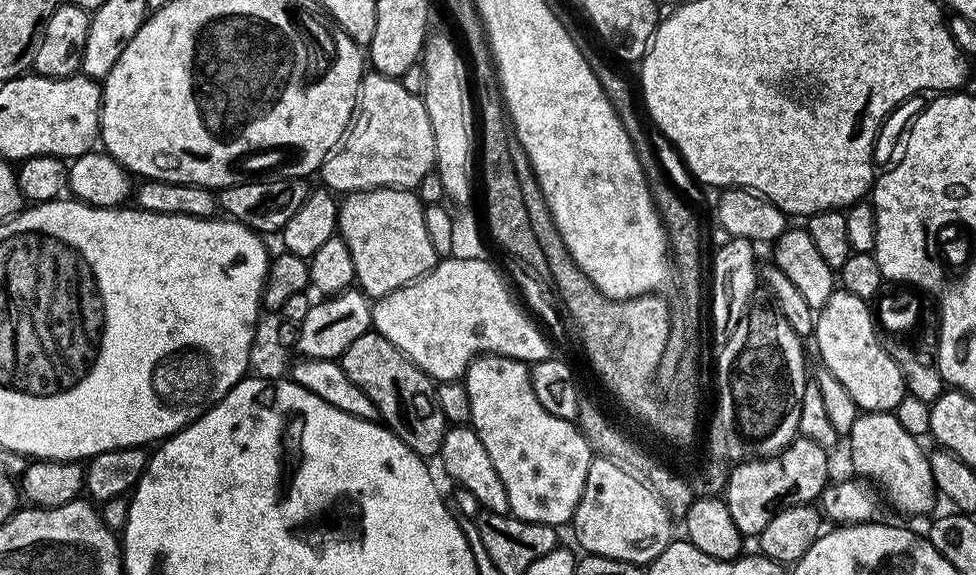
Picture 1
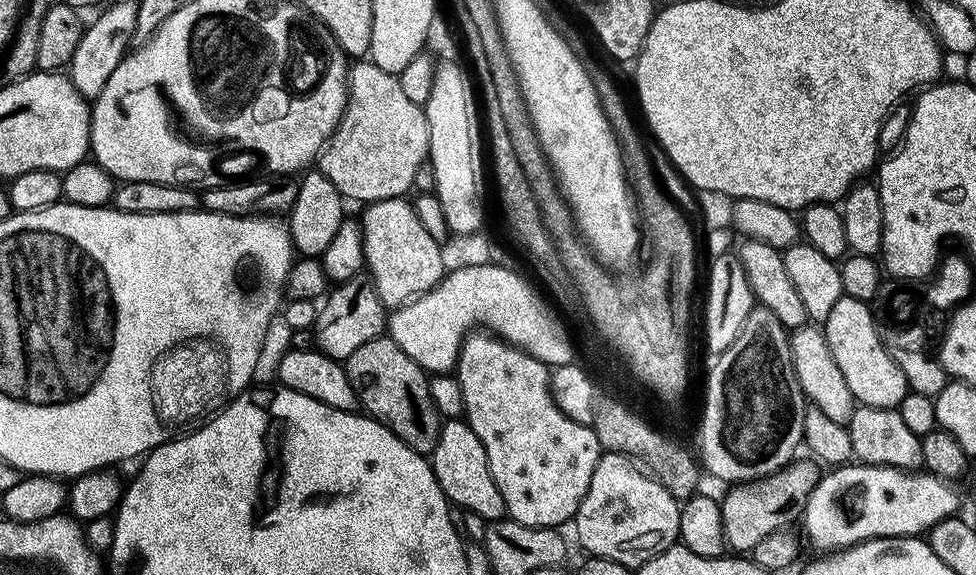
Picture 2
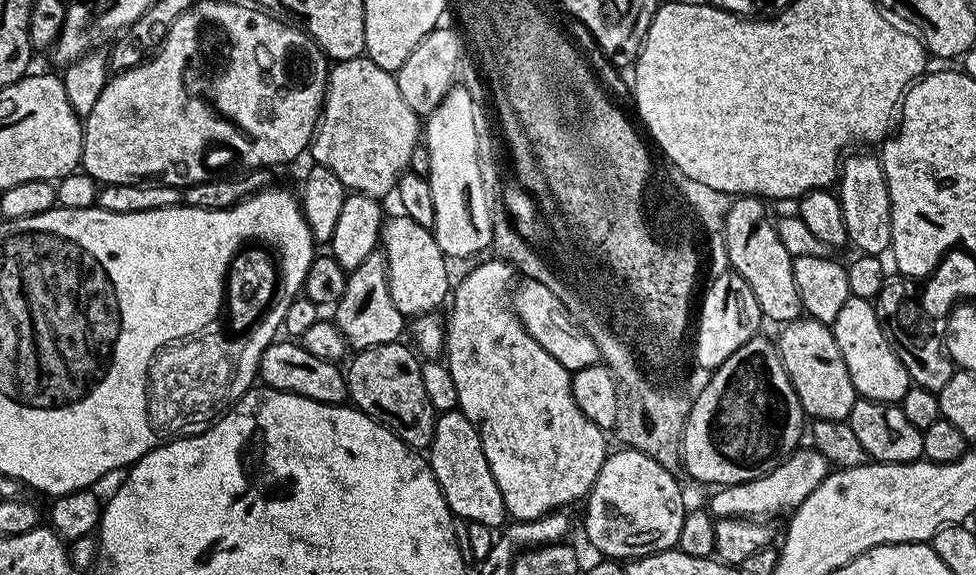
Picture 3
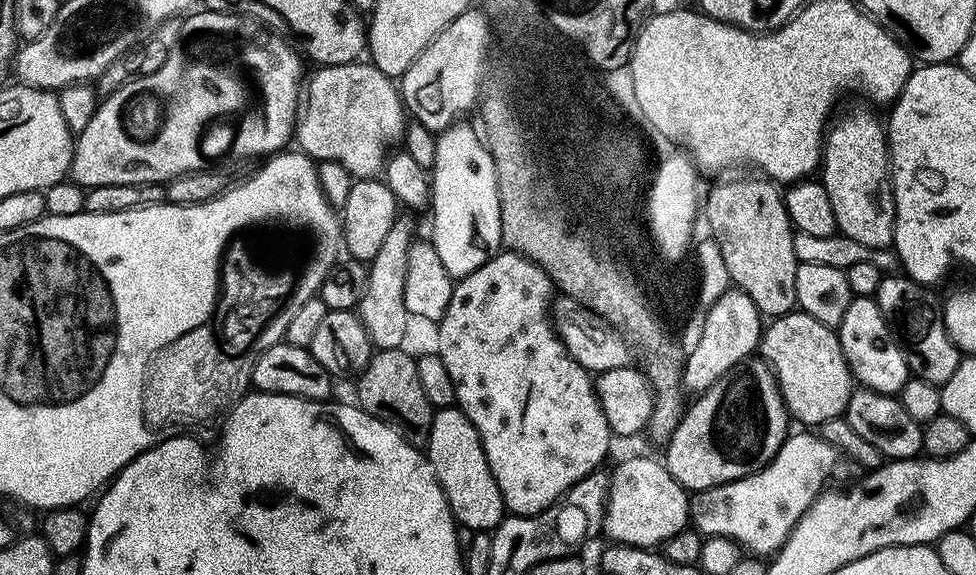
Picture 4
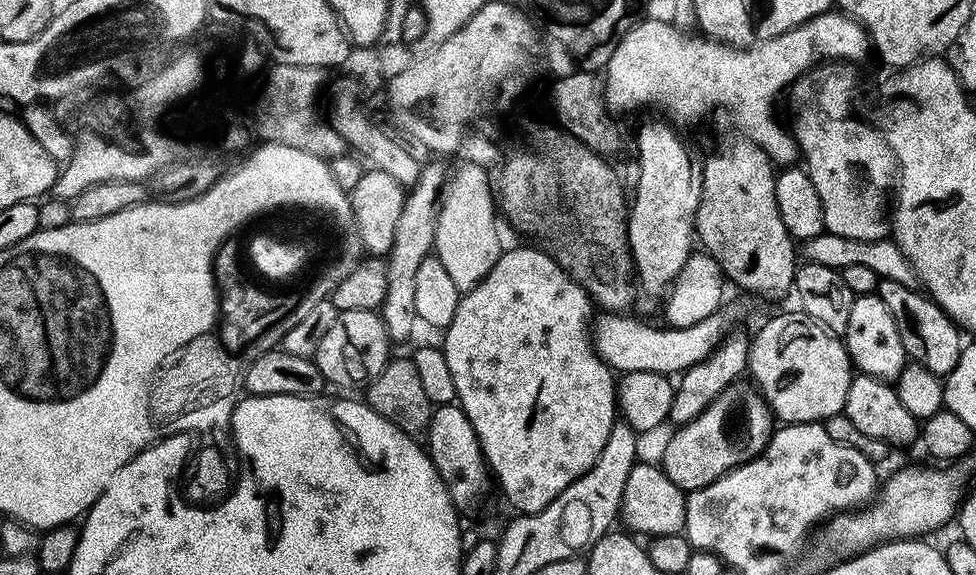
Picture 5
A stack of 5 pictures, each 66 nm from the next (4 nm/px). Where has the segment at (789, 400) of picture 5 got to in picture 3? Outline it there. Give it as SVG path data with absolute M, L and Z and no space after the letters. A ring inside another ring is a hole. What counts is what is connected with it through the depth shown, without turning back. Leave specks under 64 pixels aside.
M799 318L779 330L780 357L805 413L818 420L847 420L858 397L831 327L811 318Z

